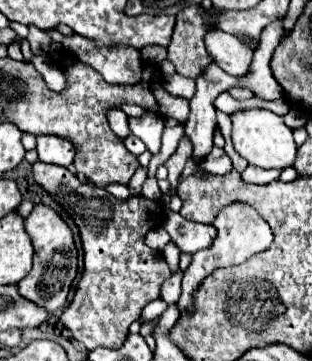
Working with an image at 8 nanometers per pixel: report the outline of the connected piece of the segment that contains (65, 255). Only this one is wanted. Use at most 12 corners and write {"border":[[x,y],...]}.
{"border":[[36,204],[24,220],[34,266],[18,294],[52,314],[76,278],[66,222]]}

